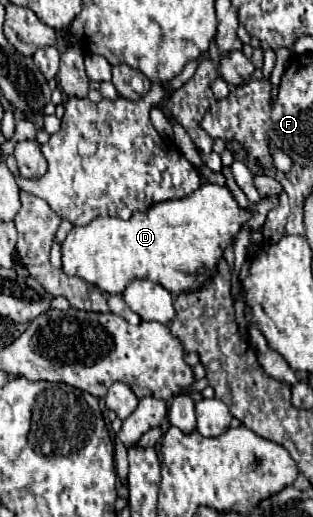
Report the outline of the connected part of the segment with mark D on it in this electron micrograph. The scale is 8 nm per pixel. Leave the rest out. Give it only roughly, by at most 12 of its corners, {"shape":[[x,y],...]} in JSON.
{"shape":[[204,183],[62,241],[62,271],[106,293],[200,291],[250,217]]}

